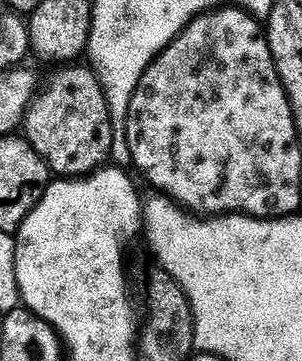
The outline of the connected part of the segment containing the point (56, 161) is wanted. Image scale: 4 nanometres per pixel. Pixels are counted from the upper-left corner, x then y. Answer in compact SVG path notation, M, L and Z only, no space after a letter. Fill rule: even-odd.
M62 66L57 69L59 72L52 73L44 88L39 87L35 91L20 121L21 131L26 131L25 143L38 153L39 159L58 178L78 178L83 175L82 164L94 156L93 135L103 131L102 123L108 120L95 73L89 67L74 67ZM75 122L82 131L69 131Z

